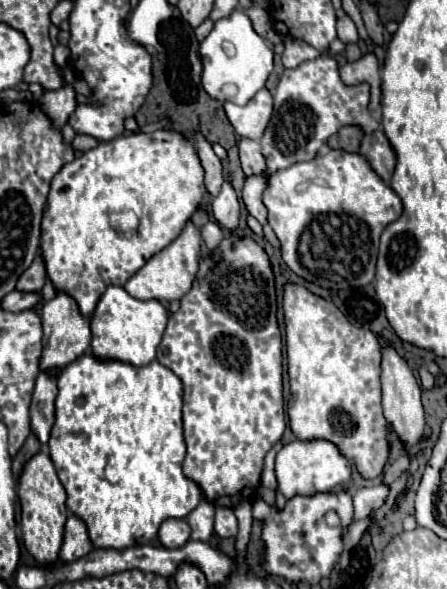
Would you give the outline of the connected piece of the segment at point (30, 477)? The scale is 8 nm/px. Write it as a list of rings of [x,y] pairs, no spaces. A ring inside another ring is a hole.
[[[45,450],[37,452],[23,466],[23,472],[19,476],[17,496],[19,496],[19,502],[21,502],[21,532],[23,532],[23,544],[25,544],[27,552],[39,564],[57,562],[61,542],[63,542],[65,518],[67,518],[65,488],[59,482],[55,466],[53,466],[53,462],[51,462],[51,458],[49,458],[49,454]]]

